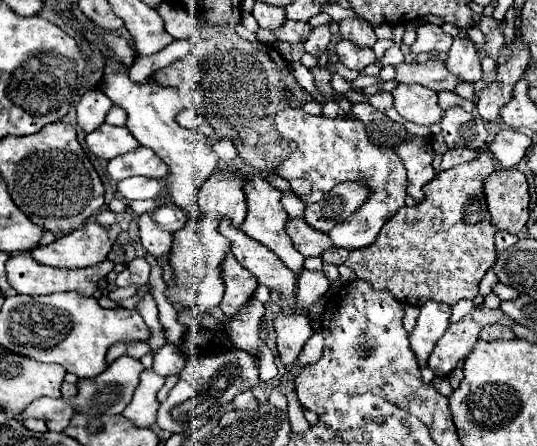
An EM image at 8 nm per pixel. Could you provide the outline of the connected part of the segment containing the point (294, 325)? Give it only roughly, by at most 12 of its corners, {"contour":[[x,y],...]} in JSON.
{"contour":[[293,312],[275,318],[279,360],[291,366],[313,328]]}

